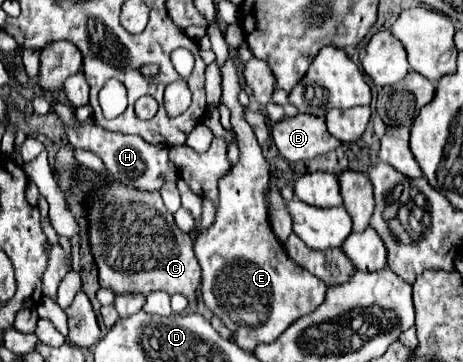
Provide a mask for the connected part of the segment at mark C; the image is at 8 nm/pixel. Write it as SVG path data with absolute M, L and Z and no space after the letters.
M107 180L101 186L93 186L83 208L87 214L91 254L103 288L113 288L117 294L141 292L143 296L153 290L165 290L167 294L179 292L189 302L197 300L201 268L193 256L193 240L175 226L159 192L141 192Z

